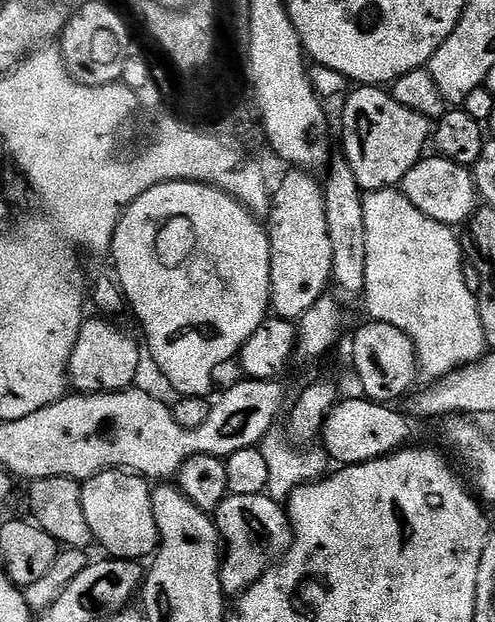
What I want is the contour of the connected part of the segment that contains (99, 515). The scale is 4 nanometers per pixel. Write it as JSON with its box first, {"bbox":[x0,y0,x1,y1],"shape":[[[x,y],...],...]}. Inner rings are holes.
{"bbox":[81,470,159,562],"shape":[[[126,470],[99,472],[93,478],[82,481],[81,510],[85,510],[85,518],[89,521],[89,530],[94,543],[100,544],[107,551],[104,553],[108,557],[143,562],[143,559],[146,561],[158,549],[159,531],[157,530],[157,518],[153,518],[151,489],[152,485],[144,477],[136,476],[135,473]]]}

